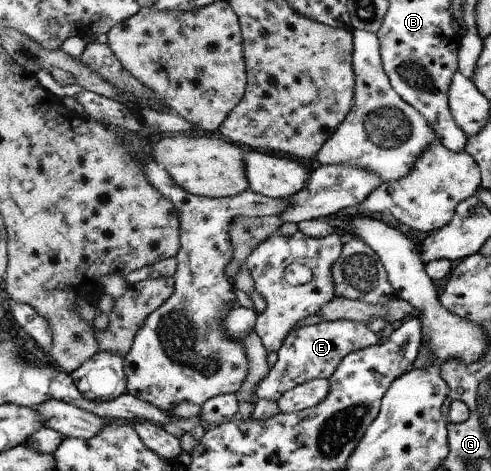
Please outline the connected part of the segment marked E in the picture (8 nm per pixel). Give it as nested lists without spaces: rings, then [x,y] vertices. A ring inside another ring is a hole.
[[[321,321],[314,326],[304,326],[292,330],[277,351],[278,361],[271,367],[270,373],[255,390],[259,399],[278,401],[287,391],[313,379],[330,379],[339,363],[352,352],[366,349],[378,343],[375,335],[366,323],[359,321]]]

